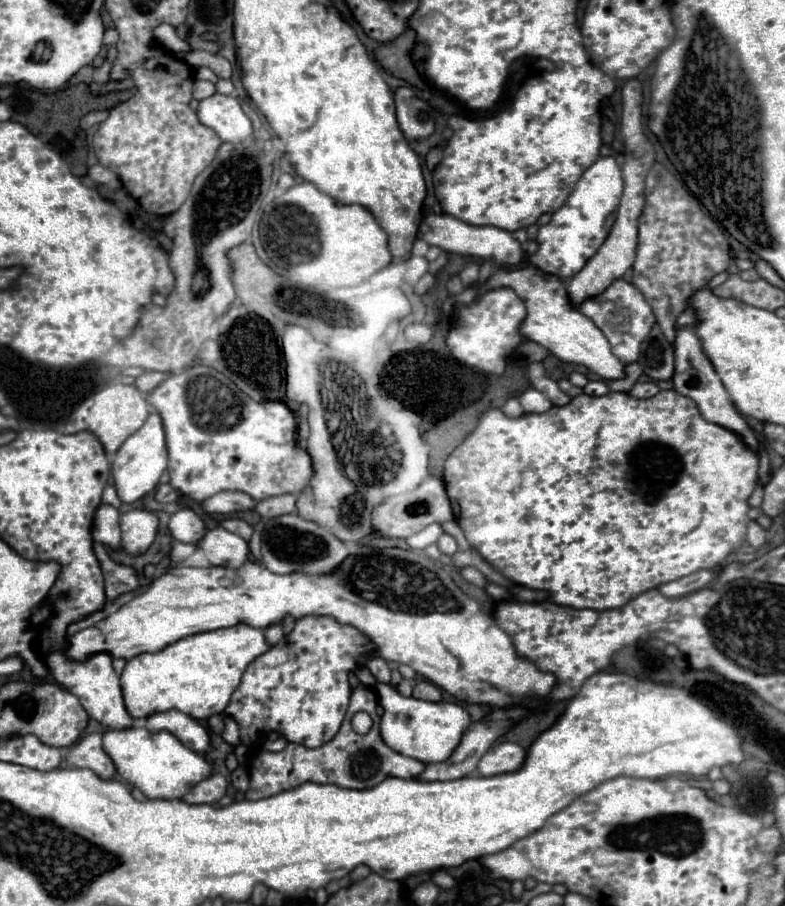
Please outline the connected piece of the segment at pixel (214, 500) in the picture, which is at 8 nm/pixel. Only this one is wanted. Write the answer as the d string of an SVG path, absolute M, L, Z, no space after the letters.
M226 491L226 493L218 493L210 499L206 499L202 503L206 513L220 513L220 515L228 515L228 513L238 513L238 511L250 511L256 507L256 503L240 491Z

